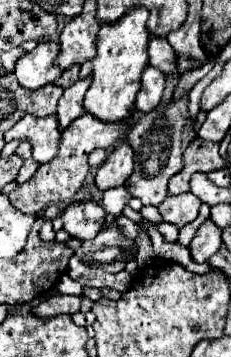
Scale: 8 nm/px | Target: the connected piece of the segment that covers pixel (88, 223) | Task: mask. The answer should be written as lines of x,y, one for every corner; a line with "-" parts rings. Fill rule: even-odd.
74,202
62,212
64,230
78,240
90,240
104,228
106,212
96,202

